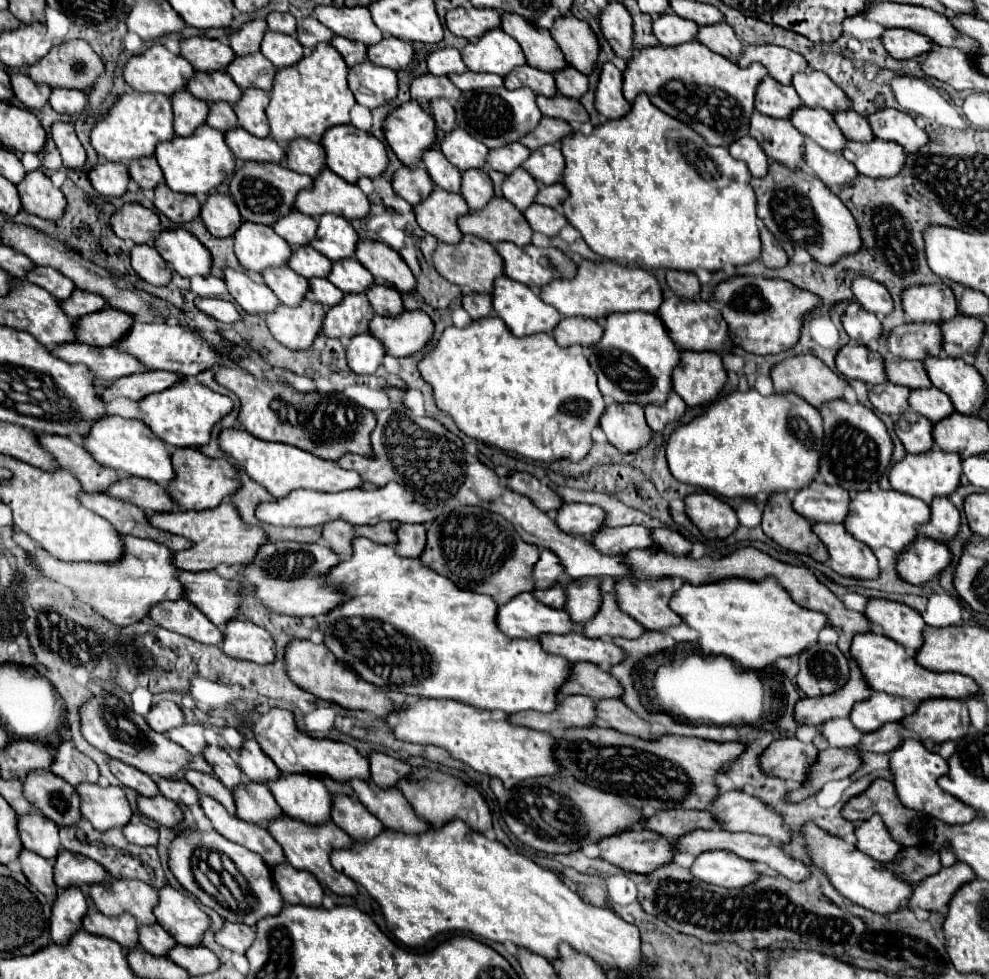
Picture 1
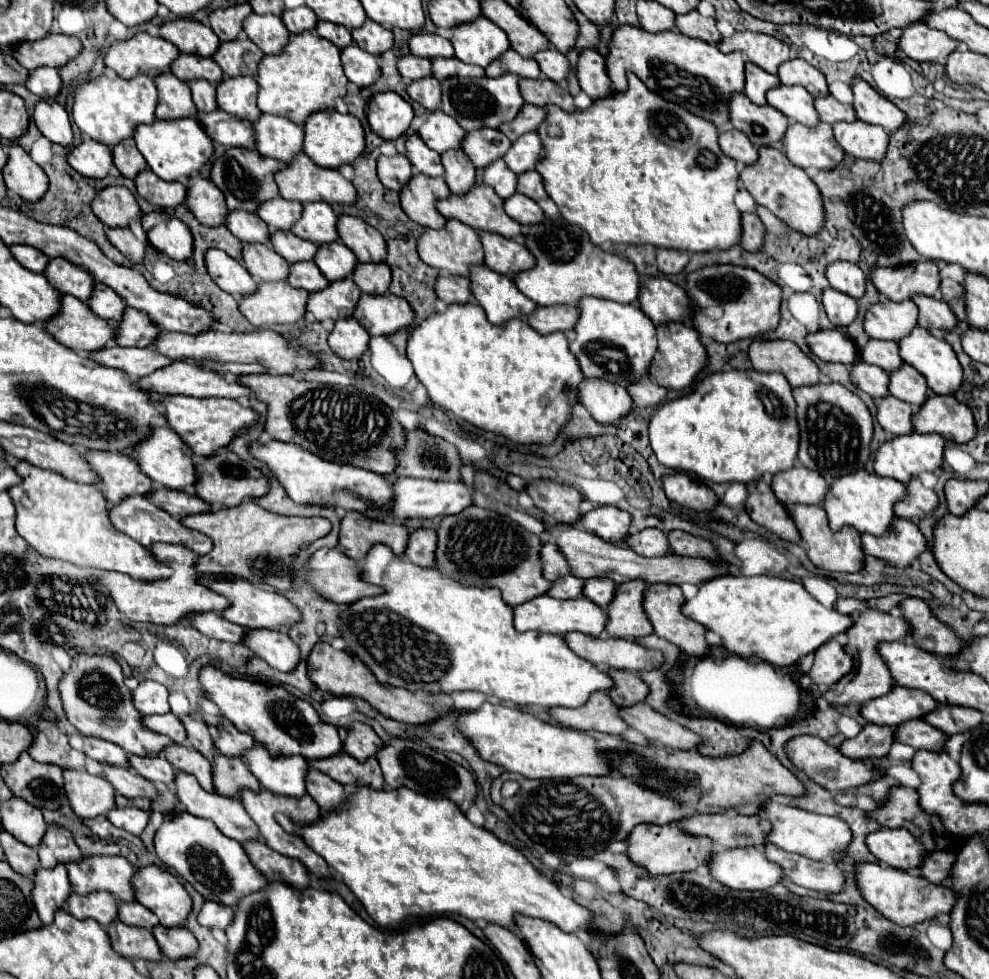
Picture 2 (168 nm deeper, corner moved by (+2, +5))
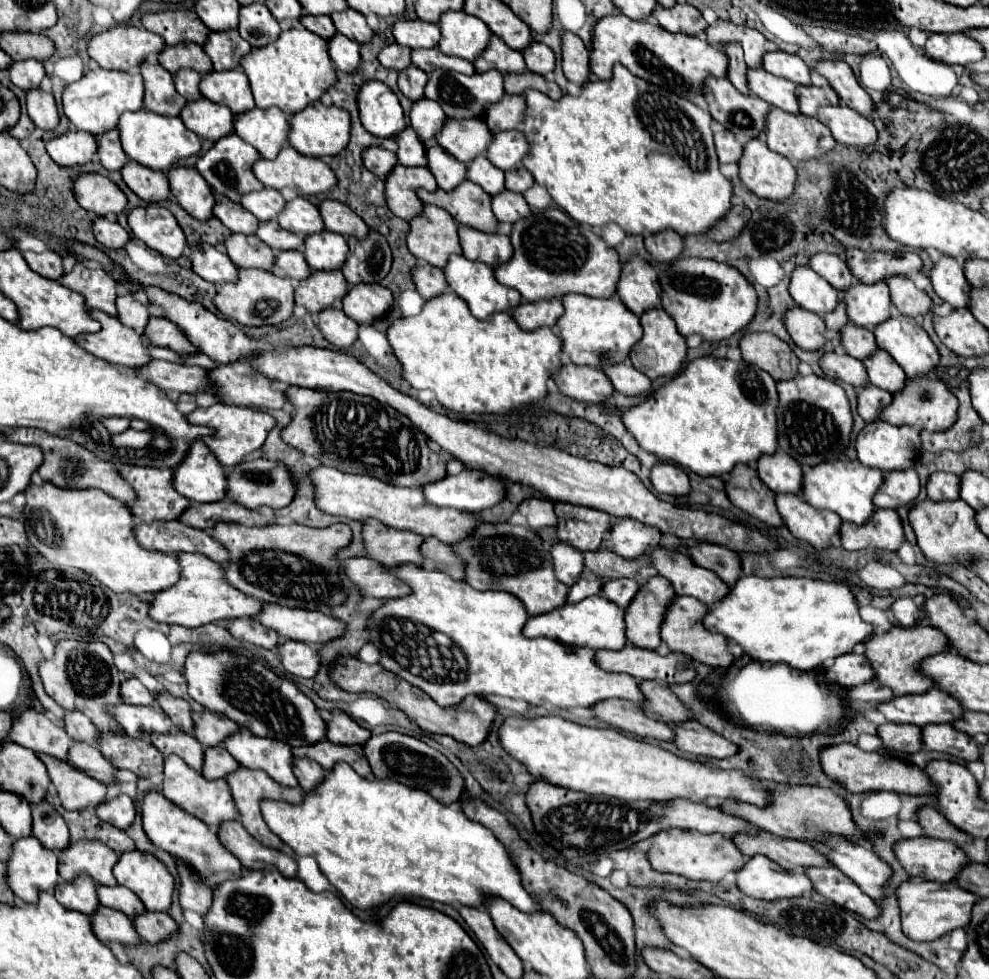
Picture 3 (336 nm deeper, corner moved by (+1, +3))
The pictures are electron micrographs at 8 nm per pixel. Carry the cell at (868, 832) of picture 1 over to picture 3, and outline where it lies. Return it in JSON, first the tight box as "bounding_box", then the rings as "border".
{"bounding_box":[895,837,969,883],"border":[[[931,837],[903,839],[895,847],[895,855],[903,863],[911,879],[949,883],[959,871],[969,865],[969,857],[955,843],[939,841]]]}

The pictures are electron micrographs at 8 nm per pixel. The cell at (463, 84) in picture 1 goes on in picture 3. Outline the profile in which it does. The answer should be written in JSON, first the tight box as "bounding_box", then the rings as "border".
{"bounding_box":[411,49,475,75],"border":[[[413,49],[411,51],[411,61],[415,67],[423,69],[425,73],[429,73],[435,67],[443,67],[443,69],[451,69],[451,71],[459,71],[463,75],[473,75],[475,69],[471,65],[471,61],[465,61],[461,57],[451,57],[451,55],[443,55],[437,49]]]}

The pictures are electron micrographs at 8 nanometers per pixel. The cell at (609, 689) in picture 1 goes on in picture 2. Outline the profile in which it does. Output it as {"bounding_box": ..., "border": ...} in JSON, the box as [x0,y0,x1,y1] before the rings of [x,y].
{"bounding_box":[606,669,648,707],"border":[[[608,669],[606,671],[610,677],[614,677],[614,687],[608,689],[610,699],[618,705],[618,707],[628,707],[634,703],[644,701],[644,697],[648,695],[648,685],[630,671],[618,671],[618,669]]]}

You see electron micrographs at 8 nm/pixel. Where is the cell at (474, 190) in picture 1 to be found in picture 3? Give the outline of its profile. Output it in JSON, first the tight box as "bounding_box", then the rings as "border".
{"bounding_box":[427,145,467,191],"border":[[[433,145],[431,149],[427,149],[427,161],[429,161],[427,165],[429,171],[435,175],[437,185],[443,191],[451,191],[461,181],[465,181],[467,167],[459,163],[453,155],[447,155],[447,151],[443,151],[439,145]]]}

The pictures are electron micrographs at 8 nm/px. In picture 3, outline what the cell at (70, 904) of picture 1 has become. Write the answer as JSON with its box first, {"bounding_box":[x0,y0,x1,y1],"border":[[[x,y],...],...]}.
{"bounding_box":[7,837,57,901],"border":[[[35,837],[15,839],[7,859],[7,885],[27,901],[37,901],[37,891],[51,891],[57,885],[57,855],[47,851]]]}

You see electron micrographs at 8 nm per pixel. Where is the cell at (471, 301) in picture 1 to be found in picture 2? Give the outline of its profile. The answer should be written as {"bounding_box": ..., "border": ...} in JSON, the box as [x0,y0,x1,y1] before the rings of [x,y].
{"bounding_box":[436,273,472,305],"border":[[[440,273],[436,293],[438,293],[438,299],[446,301],[448,305],[452,305],[452,303],[456,303],[456,305],[470,303],[470,299],[472,299],[470,279],[466,279],[466,277],[450,277],[446,273]]]}

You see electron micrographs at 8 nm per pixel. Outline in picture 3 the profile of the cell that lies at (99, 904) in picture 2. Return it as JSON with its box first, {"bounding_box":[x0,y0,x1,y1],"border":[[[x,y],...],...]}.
{"bounding_box":[55,873,99,915],"border":[[[87,873],[77,875],[69,883],[59,881],[55,885],[55,899],[63,907],[73,909],[73,911],[81,911],[85,915],[93,915],[99,905],[99,899],[95,893],[95,881]]]}

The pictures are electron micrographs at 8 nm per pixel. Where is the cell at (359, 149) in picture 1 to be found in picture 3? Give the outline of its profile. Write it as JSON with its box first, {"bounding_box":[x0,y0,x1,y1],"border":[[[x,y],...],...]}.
{"bounding_box":[287,101,351,157],"border":[[[315,101],[315,103],[309,103],[303,111],[295,113],[291,117],[287,141],[289,141],[291,147],[295,147],[303,155],[331,157],[331,155],[337,155],[339,151],[343,151],[343,147],[347,147],[349,127],[351,127],[351,119],[349,119],[347,111],[343,111],[343,109],[335,107],[335,105],[327,107],[321,101]]]}

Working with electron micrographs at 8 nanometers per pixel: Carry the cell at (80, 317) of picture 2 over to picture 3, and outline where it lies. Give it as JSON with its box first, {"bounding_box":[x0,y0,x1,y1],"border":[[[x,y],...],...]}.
{"bounding_box":[75,311,151,369],"border":[[[103,311],[91,313],[95,315],[95,319],[99,319],[99,323],[103,323],[103,331],[99,331],[99,335],[75,337],[75,341],[79,341],[85,347],[85,351],[129,369],[141,369],[149,365],[151,355],[143,345],[141,337],[131,327],[123,325],[119,319]]]}

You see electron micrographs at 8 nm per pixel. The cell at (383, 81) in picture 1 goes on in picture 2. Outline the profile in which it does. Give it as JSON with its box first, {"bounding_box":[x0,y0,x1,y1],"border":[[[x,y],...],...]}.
{"bounding_box":[342,45,382,89],"border":[[[350,45],[350,49],[342,51],[342,65],[346,77],[360,89],[374,85],[382,77],[378,57],[358,49],[356,45]]]}

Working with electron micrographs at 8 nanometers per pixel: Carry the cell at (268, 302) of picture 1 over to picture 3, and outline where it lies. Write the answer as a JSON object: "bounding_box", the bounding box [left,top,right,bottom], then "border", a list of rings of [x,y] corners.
{"bounding_box":[189,243,237,285],"border":[[[207,243],[191,247],[189,259],[191,259],[191,269],[209,283],[219,285],[235,279],[237,267],[231,263],[231,259],[225,253],[217,251],[215,247],[207,247]]]}

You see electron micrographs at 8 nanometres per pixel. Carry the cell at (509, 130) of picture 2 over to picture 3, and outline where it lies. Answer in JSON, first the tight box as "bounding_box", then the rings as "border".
{"bounding_box":[485,95,525,133],"border":[[[503,95],[499,103],[491,105],[485,111],[485,123],[493,133],[507,131],[507,129],[519,129],[523,121],[523,109],[525,99],[521,95]]]}

